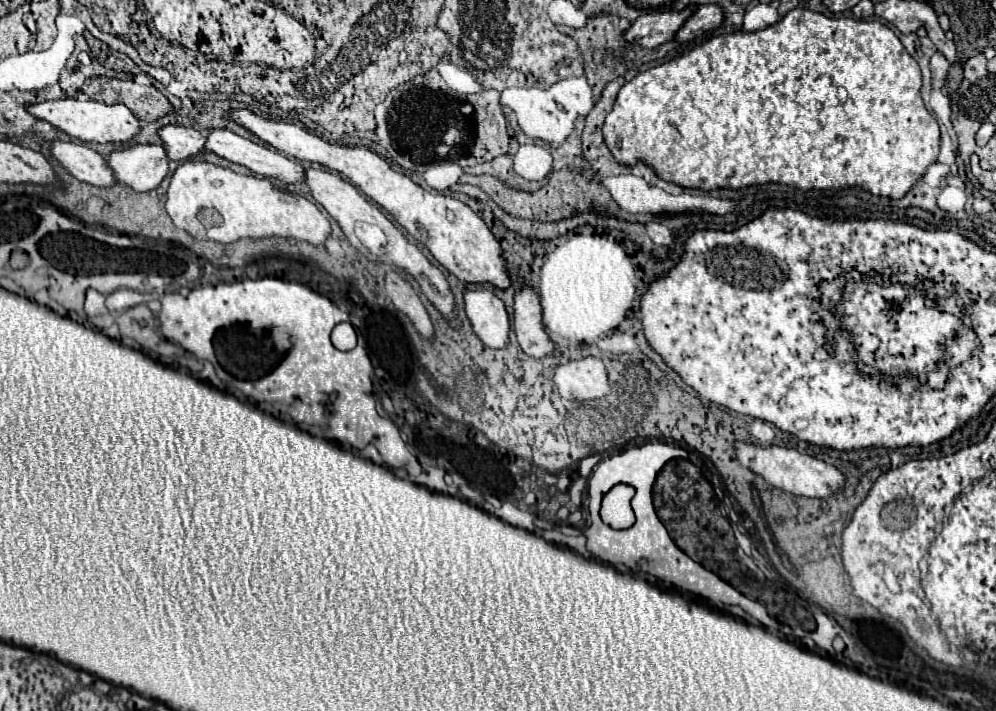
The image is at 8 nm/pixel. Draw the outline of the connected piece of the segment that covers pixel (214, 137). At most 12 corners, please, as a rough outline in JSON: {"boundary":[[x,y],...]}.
{"boundary":[[229,130],[205,148],[251,172],[303,184],[305,166]]}

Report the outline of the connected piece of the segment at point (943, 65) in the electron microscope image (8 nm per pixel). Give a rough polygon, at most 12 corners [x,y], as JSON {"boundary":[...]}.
{"boundary":[[943,54],[931,56],[931,86],[941,90],[949,62]]}

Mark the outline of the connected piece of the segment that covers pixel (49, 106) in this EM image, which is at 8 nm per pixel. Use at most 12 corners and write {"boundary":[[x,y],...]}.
{"boundary":[[49,100],[27,108],[81,142],[139,134],[125,104]]}

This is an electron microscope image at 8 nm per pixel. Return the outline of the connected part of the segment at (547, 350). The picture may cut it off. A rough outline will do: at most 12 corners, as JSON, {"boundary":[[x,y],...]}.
{"boundary":[[537,292],[515,294],[515,334],[525,354],[555,356]]}

